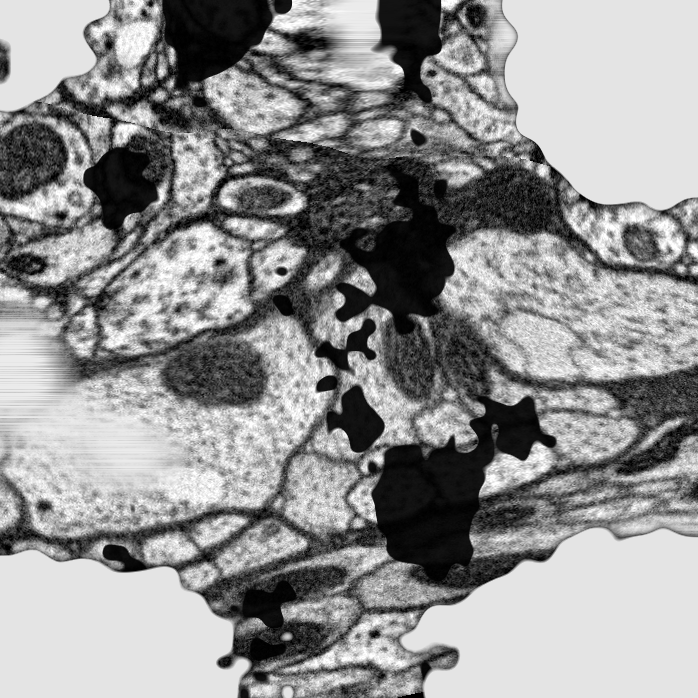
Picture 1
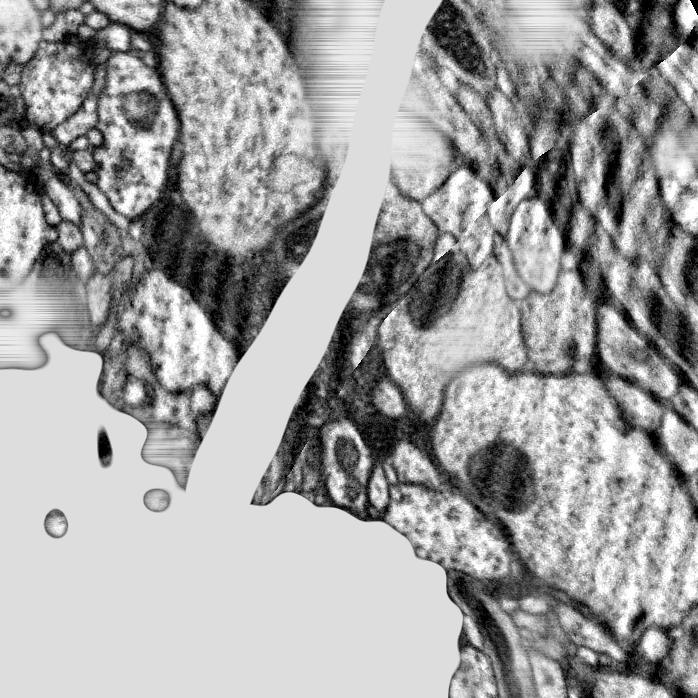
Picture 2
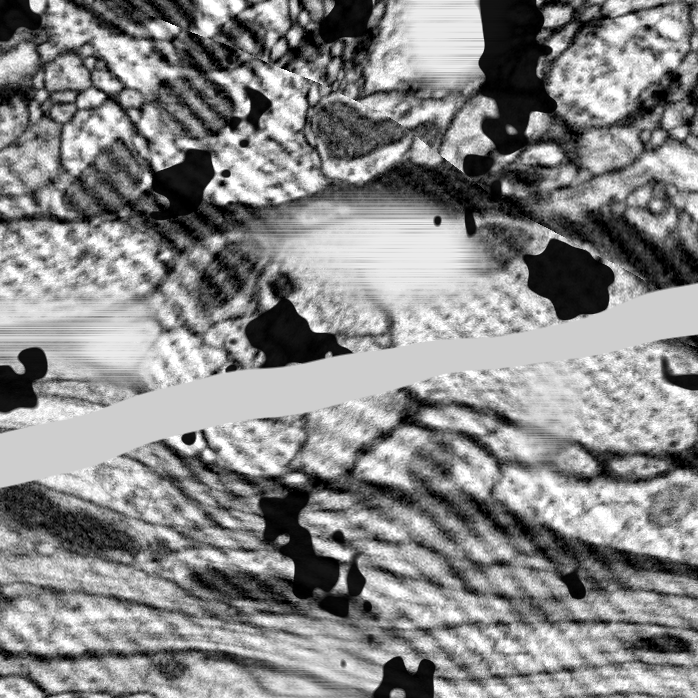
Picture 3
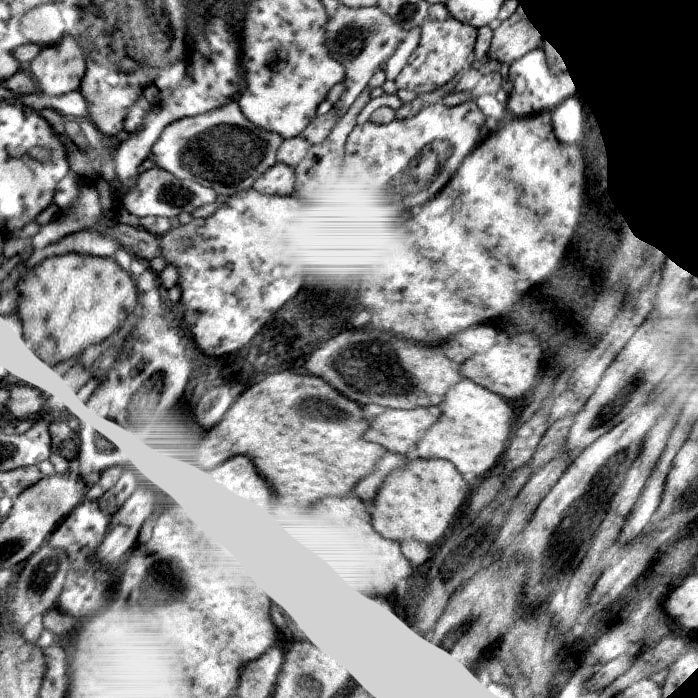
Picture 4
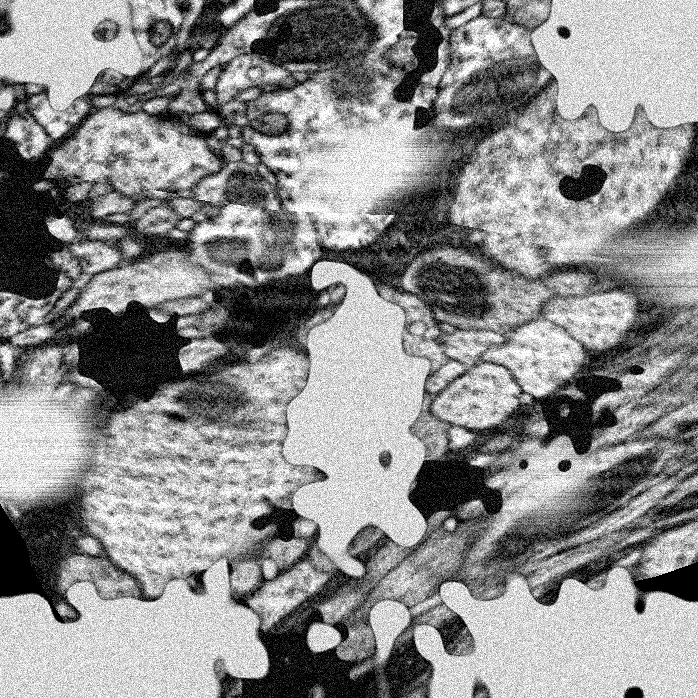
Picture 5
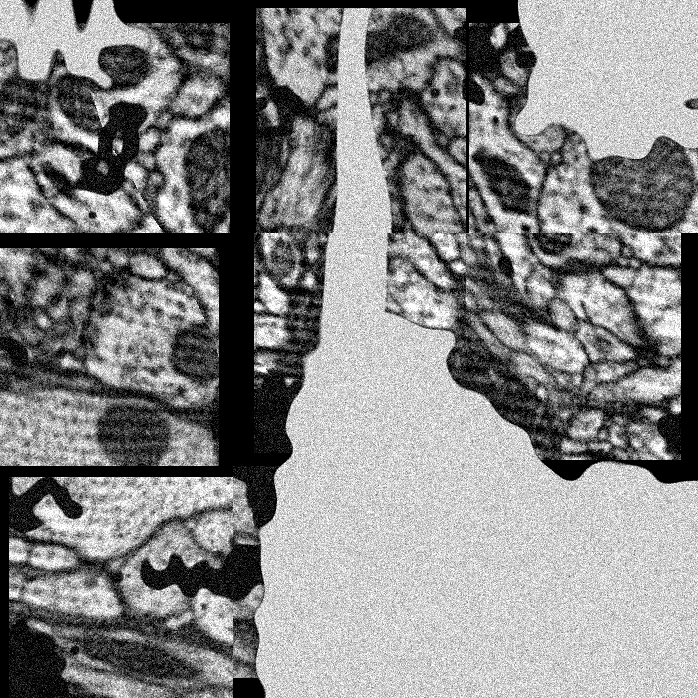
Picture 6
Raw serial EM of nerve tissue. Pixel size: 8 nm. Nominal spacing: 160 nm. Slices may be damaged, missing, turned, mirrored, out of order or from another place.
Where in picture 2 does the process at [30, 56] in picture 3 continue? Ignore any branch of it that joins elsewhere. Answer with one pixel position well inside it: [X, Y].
[56, 189]

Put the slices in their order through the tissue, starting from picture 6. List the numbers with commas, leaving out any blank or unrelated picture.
6, 1, 2, 4, 5, 3

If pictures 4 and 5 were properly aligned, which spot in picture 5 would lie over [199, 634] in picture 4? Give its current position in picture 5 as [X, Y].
[265, 481]

